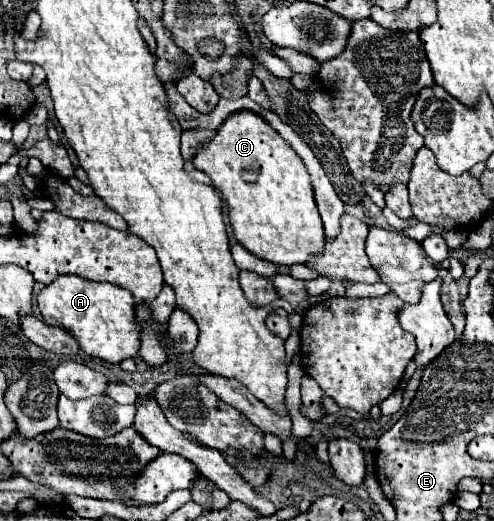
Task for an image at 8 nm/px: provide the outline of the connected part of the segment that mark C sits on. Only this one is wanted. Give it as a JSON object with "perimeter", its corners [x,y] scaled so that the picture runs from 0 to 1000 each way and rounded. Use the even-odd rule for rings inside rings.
{"perimeter":[[[482,211],[466,219],[437,246],[433,265],[401,284],[401,292],[389,303],[389,315],[397,326],[409,326],[413,334],[421,334],[433,357],[449,369],[462,392],[470,445],[498,480],[555,507],[615,507],[632,488],[652,484],[656,438],[652,438],[652,422],[640,399],[628,334],[615,311],[607,307],[607,299],[591,288],[591,280],[526,219],[510,211]],[[494,326],[514,326],[522,345],[498,349],[490,342]]]}

